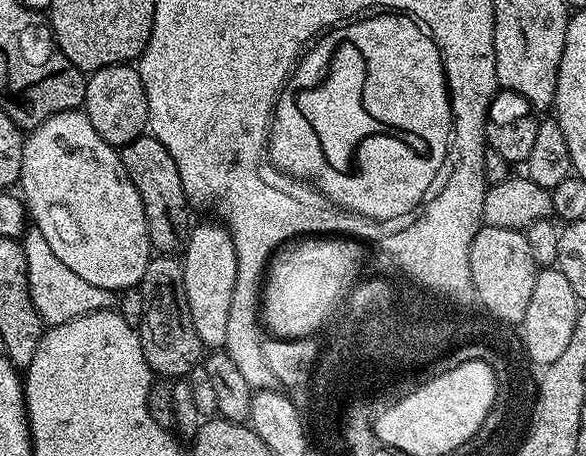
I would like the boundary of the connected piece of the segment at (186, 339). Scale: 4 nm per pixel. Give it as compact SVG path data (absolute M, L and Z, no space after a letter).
M171 256L152 257L137 291L143 300L143 314L137 329L149 368L158 377L186 377L200 363L203 345L191 322L180 261Z

